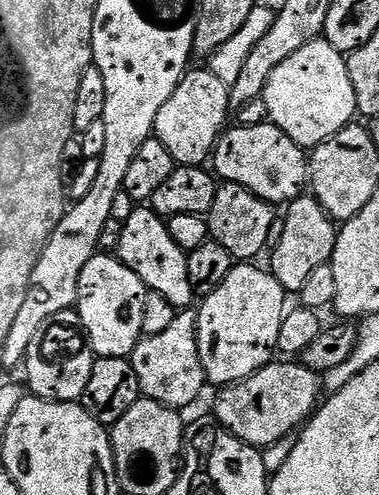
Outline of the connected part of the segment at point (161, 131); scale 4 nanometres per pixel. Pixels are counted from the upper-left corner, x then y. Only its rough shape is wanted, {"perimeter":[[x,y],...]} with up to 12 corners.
{"perimeter":[[185,73],[155,139],[174,165],[201,166],[226,131],[229,89]]}

